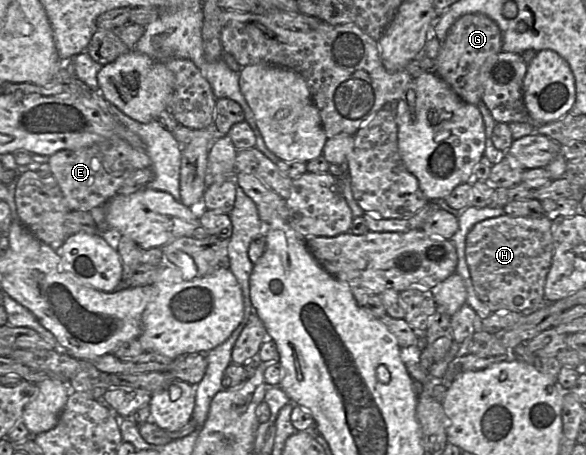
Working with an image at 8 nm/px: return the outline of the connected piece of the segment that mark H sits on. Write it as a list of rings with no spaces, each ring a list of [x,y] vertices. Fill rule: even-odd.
[[[509,216],[489,218],[474,225],[465,243],[465,258],[474,290],[491,313],[509,310],[529,314],[539,310],[545,299],[544,286],[552,263],[554,241],[550,216],[540,218]]]

